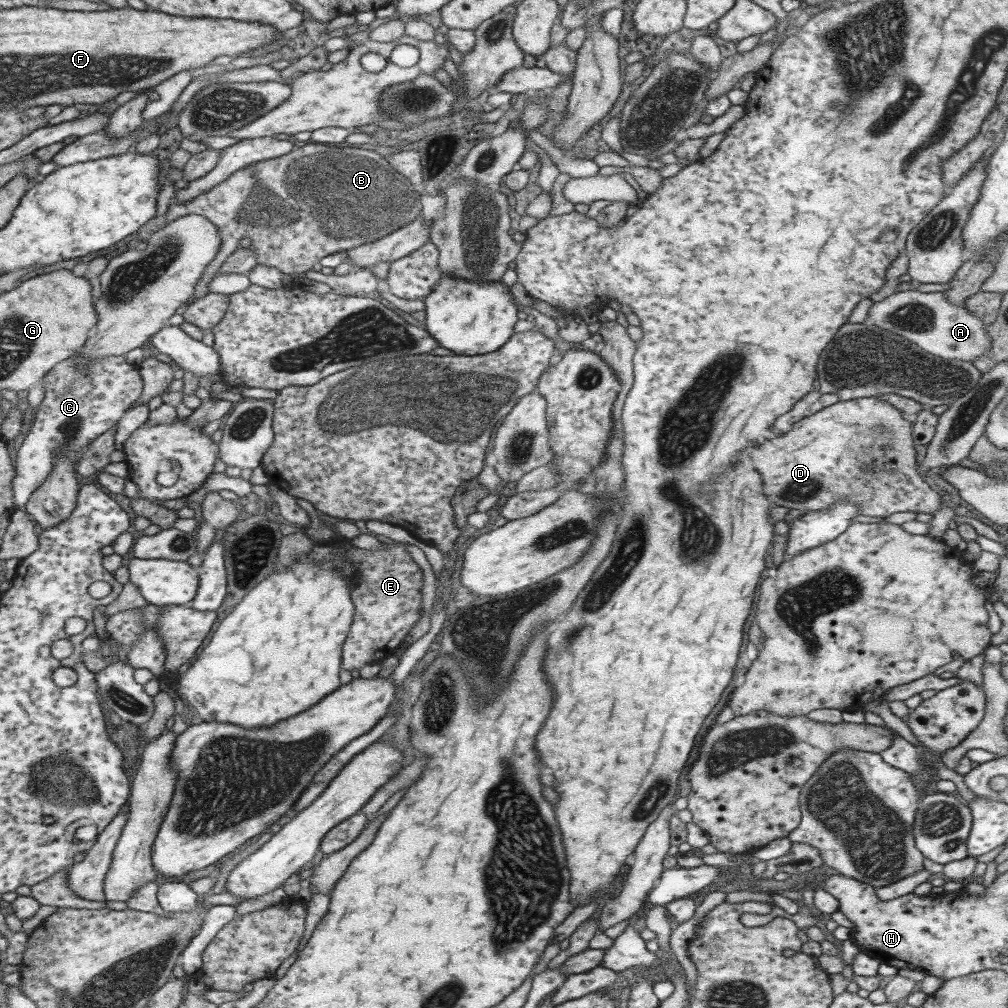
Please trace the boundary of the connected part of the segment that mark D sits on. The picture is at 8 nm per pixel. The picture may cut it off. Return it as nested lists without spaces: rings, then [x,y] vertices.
[[[879,397],[857,398],[838,401],[833,405],[825,405],[822,407],[822,410],[810,416],[805,416],[798,422],[796,421],[792,429],[784,433],[784,436],[764,442],[764,444],[752,454],[752,460],[754,460],[754,464],[756,464],[756,470],[758,470],[760,476],[762,476],[764,496],[766,496],[772,504],[776,504],[776,506],[785,506],[790,509],[798,508],[798,510],[803,511],[824,510],[825,508],[829,508],[831,504],[835,504],[837,500],[849,500],[849,502],[853,502],[853,504],[859,506],[859,514],[863,514],[864,516],[880,516],[880,518],[890,516],[890,514],[894,514],[894,512],[922,512],[922,514],[935,515],[943,507],[940,493],[932,489],[918,472],[919,465],[916,463],[916,450],[914,449],[914,442],[912,441],[912,419]]]

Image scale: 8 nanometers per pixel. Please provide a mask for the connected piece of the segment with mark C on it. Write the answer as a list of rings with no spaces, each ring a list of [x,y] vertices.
[[[124,355],[102,358],[102,362],[94,362],[94,366],[90,366],[90,370],[87,370],[87,373],[83,373],[83,370],[80,370],[80,368],[74,364],[74,357],[71,357],[54,366],[54,369],[46,373],[45,376],[41,378],[40,382],[42,386],[45,386],[45,399],[42,400],[38,407],[36,418],[29,421],[30,430],[28,430],[28,434],[26,438],[24,438],[22,445],[13,454],[15,467],[15,477],[13,478],[13,497],[15,508],[25,506],[28,499],[32,496],[32,493],[46,480],[46,478],[48,478],[48,475],[52,472],[55,465],[55,456],[57,456],[59,452],[72,452],[72,459],[77,459],[77,457],[79,457],[76,453],[78,450],[82,450],[84,446],[89,446],[92,442],[94,442],[94,440],[96,440],[96,438],[98,438],[98,436],[102,436],[104,432],[108,432],[108,430],[112,430],[112,428],[116,430],[116,432],[114,432],[115,448],[123,450],[123,444],[128,440],[128,437],[132,434],[132,432],[147,422],[150,411],[146,405],[139,405],[138,403],[138,400],[140,400],[142,396],[144,384],[141,379],[139,368],[135,364],[128,364]]]

